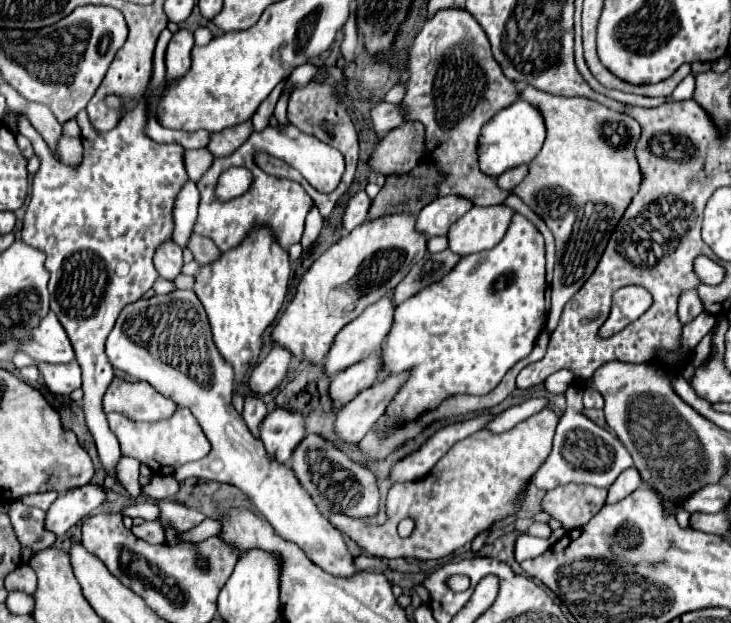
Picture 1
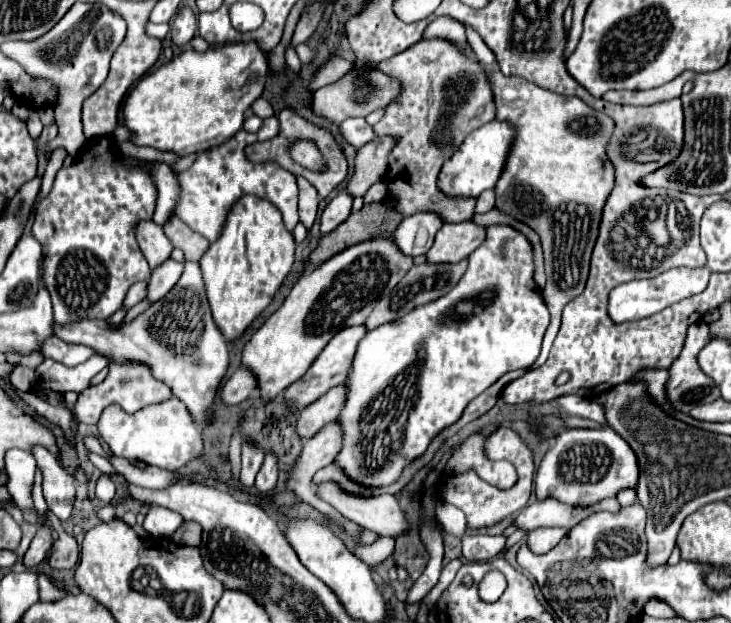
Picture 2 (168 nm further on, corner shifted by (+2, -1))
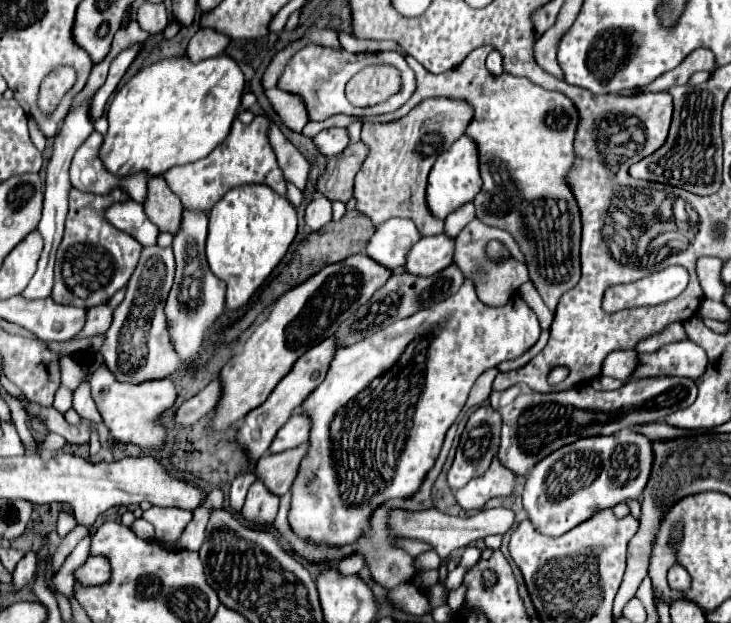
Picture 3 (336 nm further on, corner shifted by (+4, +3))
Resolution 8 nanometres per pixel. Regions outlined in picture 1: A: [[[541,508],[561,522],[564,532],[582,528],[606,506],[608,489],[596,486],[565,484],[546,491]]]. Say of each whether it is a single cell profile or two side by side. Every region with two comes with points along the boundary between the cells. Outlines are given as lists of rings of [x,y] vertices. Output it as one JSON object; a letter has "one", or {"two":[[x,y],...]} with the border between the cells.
{"A":"one"}

